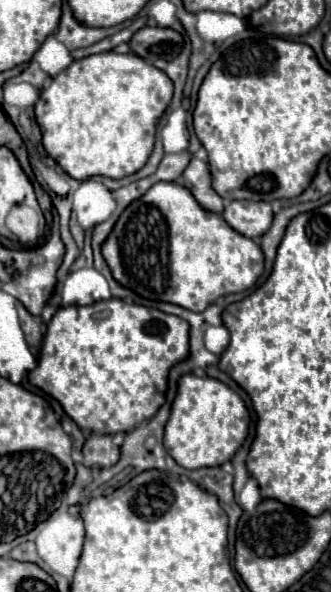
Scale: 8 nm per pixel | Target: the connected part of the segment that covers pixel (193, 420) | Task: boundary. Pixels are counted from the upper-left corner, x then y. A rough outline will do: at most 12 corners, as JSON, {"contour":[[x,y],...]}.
{"contour":[[182,375],[164,449],[184,469],[230,461],[250,415],[228,385]]}

